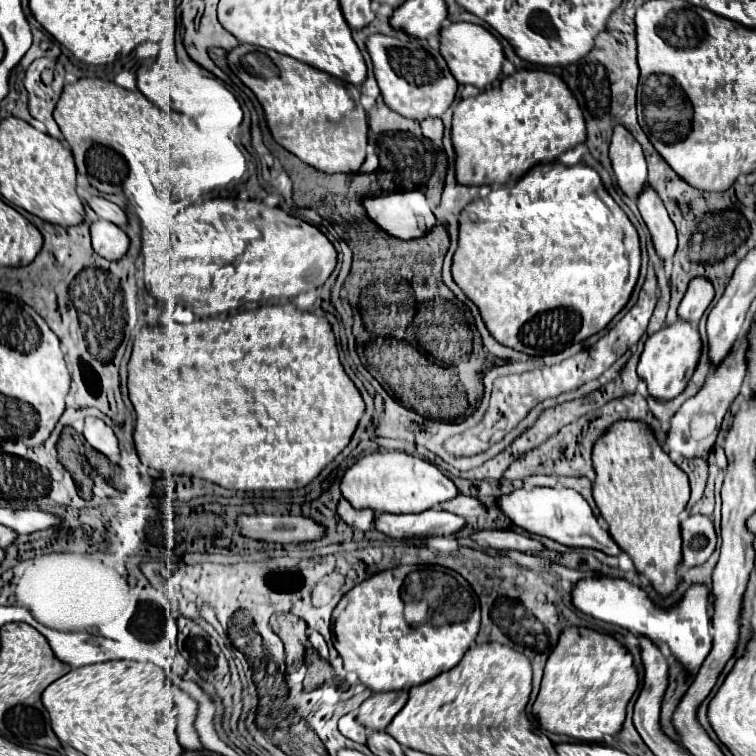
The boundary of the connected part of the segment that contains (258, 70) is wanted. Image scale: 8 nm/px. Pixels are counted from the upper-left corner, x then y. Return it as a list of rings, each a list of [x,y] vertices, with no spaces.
[[[239,44],[227,54],[231,72],[257,96],[263,106],[267,126],[285,150],[295,154],[301,162],[327,172],[349,174],[359,172],[365,162],[367,148],[367,114],[359,102],[359,88],[311,68],[291,56],[275,50]]]

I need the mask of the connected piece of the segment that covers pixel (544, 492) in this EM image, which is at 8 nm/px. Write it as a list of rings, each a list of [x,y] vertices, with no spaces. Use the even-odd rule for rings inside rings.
[[[533,488],[533,490],[515,490],[509,496],[503,496],[499,500],[499,506],[505,516],[511,518],[515,526],[525,528],[531,534],[551,538],[563,546],[575,546],[575,548],[593,548],[607,556],[619,556],[623,550],[615,544],[615,540],[609,536],[607,530],[603,530],[585,502],[581,494],[577,494],[571,488]]]

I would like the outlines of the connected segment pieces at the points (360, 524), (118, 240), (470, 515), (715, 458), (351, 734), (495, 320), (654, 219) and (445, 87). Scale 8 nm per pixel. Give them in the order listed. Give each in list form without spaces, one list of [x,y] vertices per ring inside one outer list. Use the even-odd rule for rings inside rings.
[[[345,498],[339,502],[339,508],[337,508],[337,514],[349,524],[349,526],[355,526],[363,532],[371,530],[373,528],[373,522],[375,522],[375,512],[369,510],[369,508],[363,508],[363,510],[357,510],[353,508],[349,502],[345,502]]]
[[[105,220],[91,224],[91,240],[95,252],[107,260],[121,260],[129,250],[129,236]]]
[[[459,494],[457,498],[453,498],[453,502],[445,502],[443,510],[449,510],[449,512],[459,514],[465,520],[471,520],[473,522],[473,520],[477,520],[481,516],[481,512],[487,512],[487,506],[479,498]]]
[[[713,446],[713,450],[709,452],[709,458],[707,458],[707,462],[709,462],[711,466],[717,466],[719,470],[723,470],[723,472],[725,472],[727,458],[725,458],[725,452],[723,452],[723,448],[721,448],[721,446]]]
[[[349,712],[349,714],[345,714],[341,720],[339,720],[339,732],[345,736],[345,738],[349,738],[349,740],[353,740],[353,742],[359,742],[359,744],[365,744],[365,728],[357,722],[357,718],[355,718],[355,712]]]
[[[555,162],[533,166],[515,186],[493,190],[461,212],[459,248],[453,256],[451,272],[459,288],[479,306],[489,332],[503,346],[531,356],[547,356],[569,348],[581,330],[583,340],[601,332],[629,302],[639,268],[641,248],[637,230],[609,196],[599,174],[587,164],[563,166]],[[511,208],[517,208],[517,218]]]
[[[649,184],[641,190],[637,198],[637,208],[653,236],[657,254],[665,260],[665,268],[671,270],[671,258],[677,248],[677,232],[665,210],[665,204]]]
[[[373,34],[367,38],[367,52],[373,62],[373,74],[377,78],[383,102],[403,118],[441,118],[455,100],[455,92],[459,86],[457,80],[449,72],[439,50],[427,46],[423,40],[417,40],[413,36],[395,38]]]

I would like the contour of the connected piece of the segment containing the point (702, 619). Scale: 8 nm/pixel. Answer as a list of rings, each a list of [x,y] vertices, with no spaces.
[[[609,576],[581,580],[577,588],[571,590],[571,596],[575,608],[579,608],[583,614],[621,626],[633,634],[645,636],[655,644],[665,644],[669,648],[669,654],[681,664],[687,676],[695,676],[703,666],[705,658],[709,656],[709,652],[713,650],[707,584],[701,582],[691,584],[691,588],[681,596],[681,600],[669,608],[655,606],[643,588],[627,580],[609,578]]]

